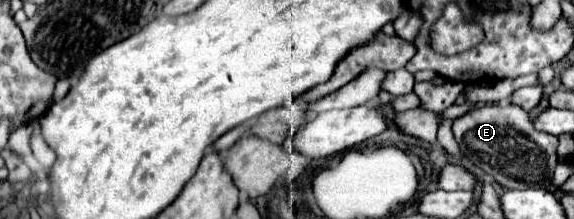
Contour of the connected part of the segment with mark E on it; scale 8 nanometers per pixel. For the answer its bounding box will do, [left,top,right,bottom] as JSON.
[453,105,557,189]

